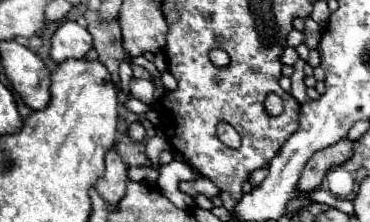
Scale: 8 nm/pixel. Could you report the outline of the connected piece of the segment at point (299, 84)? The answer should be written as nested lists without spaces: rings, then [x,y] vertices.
[[[298,59],[296,63],[294,63],[294,75],[290,77],[292,79],[292,95],[300,101],[300,103],[306,103],[310,97],[306,95],[306,85],[304,85],[304,67],[306,65],[306,61],[302,61],[302,59]]]

